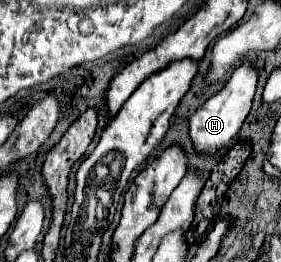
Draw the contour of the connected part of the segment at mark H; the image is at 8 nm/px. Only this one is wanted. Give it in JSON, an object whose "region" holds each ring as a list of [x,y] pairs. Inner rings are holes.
{"region":[[[241,65],[225,81],[221,91],[217,91],[213,97],[209,97],[203,103],[203,107],[191,117],[191,121],[189,121],[189,139],[191,139],[197,155],[213,157],[223,147],[229,147],[233,143],[233,139],[241,131],[241,125],[243,125],[245,117],[251,111],[255,85],[257,85],[257,71],[253,67],[249,67],[249,65]]]}

